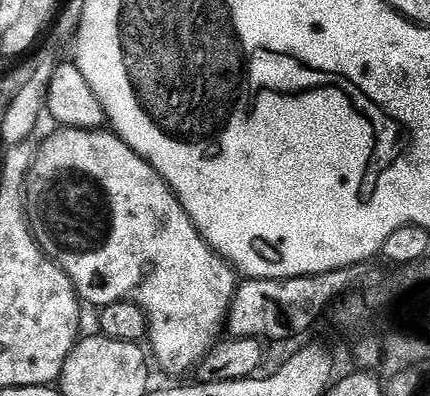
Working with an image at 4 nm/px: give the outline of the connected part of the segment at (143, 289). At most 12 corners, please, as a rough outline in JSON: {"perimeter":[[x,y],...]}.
{"perimeter":[[59,127],[33,181],[75,167],[115,233],[61,268],[94,307],[131,301],[165,372],[224,332],[236,270],[113,131]]}

